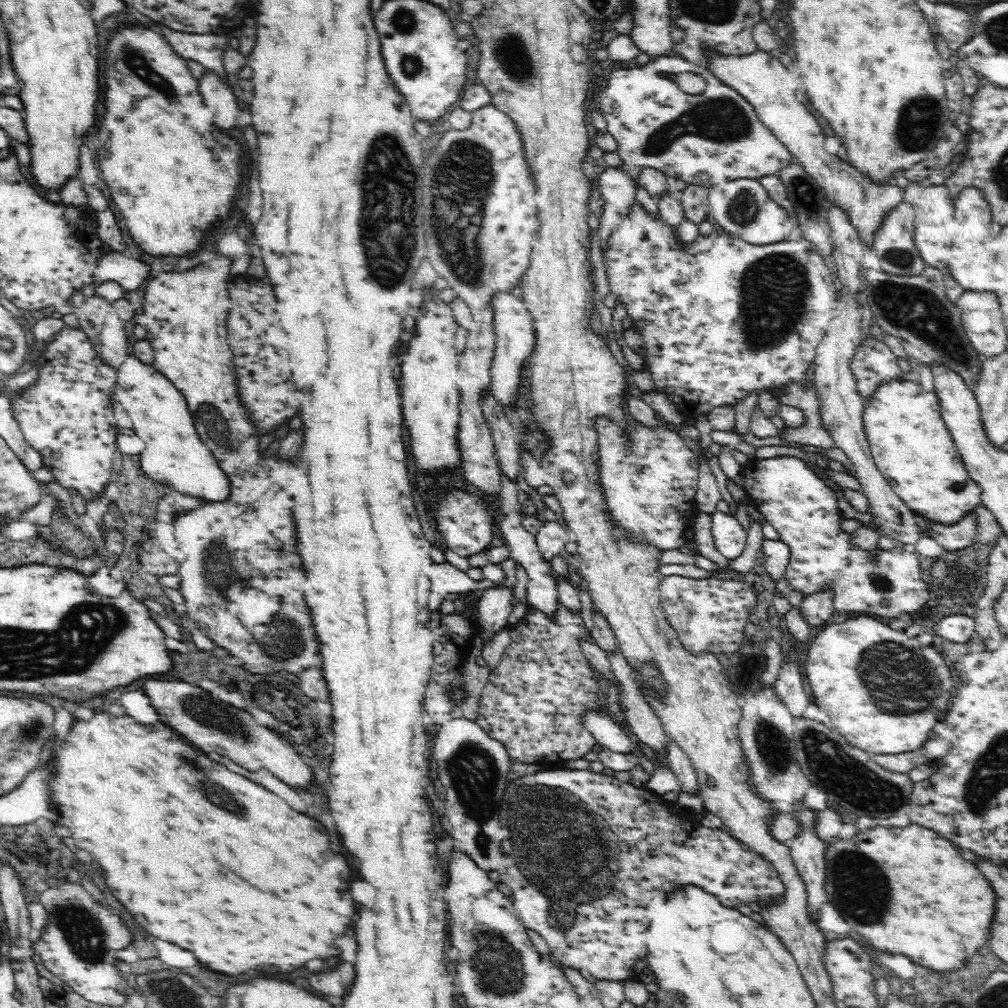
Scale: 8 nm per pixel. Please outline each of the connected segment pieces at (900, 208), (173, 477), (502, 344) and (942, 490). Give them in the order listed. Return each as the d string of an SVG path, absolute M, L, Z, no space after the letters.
M898 204L884 217L883 226L874 236L874 248L882 272L895 276L914 277L928 265L914 248L914 208Z
M133 354L119 367L114 398L128 412L134 432L146 444L146 450L142 449L139 454L144 474L150 476L154 483L172 484L177 492L184 492L192 499L198 498L198 502L226 500L230 494L230 481L208 445L196 434L192 415L184 404L184 395L161 372L150 364L142 363Z
M496 292L492 296L493 327L495 334L494 356L490 365L489 394L504 407L514 404L520 386L520 374L524 360L532 354L536 346L534 323L522 299L509 292Z
M892 379L880 383L865 400L863 408L862 421L873 462L908 508L928 521L949 525L981 504L980 488L966 470L953 438L941 420L939 402L932 391L922 389L916 382Z

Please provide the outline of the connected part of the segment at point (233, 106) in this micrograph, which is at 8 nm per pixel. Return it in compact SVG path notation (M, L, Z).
M206 70L199 80L199 93L206 108L214 114L212 122L220 130L228 130L238 120L238 104L234 98L230 82L220 80L213 72Z

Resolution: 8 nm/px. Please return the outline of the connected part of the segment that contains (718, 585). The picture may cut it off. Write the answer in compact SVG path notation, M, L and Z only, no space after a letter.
M669 575L662 577L659 587L660 601L668 612L668 618L676 629L680 640L684 642L685 648L693 653L712 653L718 656L725 653L726 656L736 654L746 643L745 625L749 622L749 613L754 612L756 606L756 593L744 580L720 580L709 577L704 579L694 579L681 575Z

